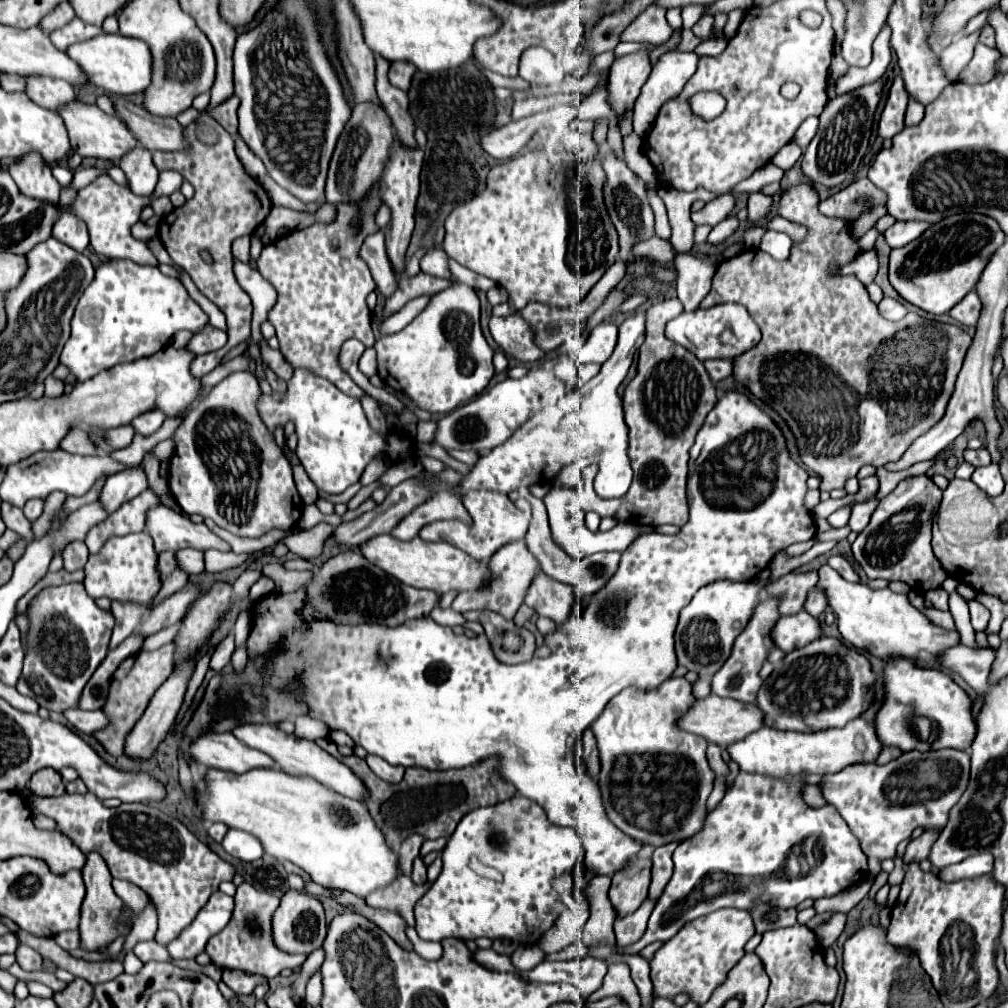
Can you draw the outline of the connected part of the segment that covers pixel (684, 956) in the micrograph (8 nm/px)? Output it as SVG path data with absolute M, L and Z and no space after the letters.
M723 908L693 922L687 922L671 940L667 940L651 960L651 982L655 998L675 998L677 994L687 994L697 1006L703 1006L715 988L719 988L729 970L745 954L745 944L755 934L755 924L751 912L737 908Z

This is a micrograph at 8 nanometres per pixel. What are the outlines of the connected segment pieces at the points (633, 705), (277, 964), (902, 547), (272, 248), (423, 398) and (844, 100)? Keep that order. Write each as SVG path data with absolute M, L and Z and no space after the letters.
M669 678L653 690L625 688L611 698L599 720L595 720L593 732L597 736L601 752L599 788L603 806L611 822L617 824L633 840L645 846L665 846L671 842L685 842L703 830L707 820L707 798L713 790L715 774L707 762L707 740L703 736L685 732L679 728L679 716L683 716L695 704L693 686L685 678Z
M243 882L237 886L235 894L235 912L229 920L229 924L215 934L207 946L205 952L209 954L211 962L219 966L221 970L243 970L249 974L261 974L265 978L275 978L283 968L299 968L305 962L305 954L289 954L277 948L273 942L273 930L271 930L271 916L277 906L271 904L271 894L255 890L251 884Z
M921 474L903 480L879 502L871 522L853 542L853 556L869 578L901 580L921 594L943 584L947 574L941 572L939 560L931 550L931 520L941 504L942 493L931 478Z
M375 182L365 198L337 202L333 222L315 222L303 230L293 230L267 244L257 260L261 276L277 290L277 302L269 310L269 322L275 328L281 344L279 350L287 362L293 368L315 368L315 372L327 376L341 392L355 398L361 398L365 392L339 366L339 350L347 338L357 338L365 346L373 346L375 342L367 306L367 296L375 290L375 282L359 250L367 236L381 230L375 222L379 206L383 206L381 186Z
M455 284L455 286L459 288L449 286L447 290L433 294L427 308L401 332L391 336L381 336L375 342L381 380L387 382L391 388L411 396L421 410L427 410L431 414L449 414L457 406L479 396L495 374L493 350L483 338L479 328L479 298L471 286L467 284Z
M877 80L873 84L867 84L859 90L853 90L849 94L843 94L827 102L827 108L819 116L821 124L819 124L817 136L807 146L801 160L801 170L811 182L831 188L845 182L851 174L857 172L859 162L867 152L867 144L869 144L871 128L873 128L873 114L881 98L881 88L883 84L881 80Z

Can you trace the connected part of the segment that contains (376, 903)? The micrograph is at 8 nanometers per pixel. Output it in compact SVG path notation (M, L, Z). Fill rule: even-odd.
M401 876L391 886L375 890L367 896L367 904L371 908L383 908L397 912L409 926L415 926L415 902L429 890L429 884L415 884L409 876Z

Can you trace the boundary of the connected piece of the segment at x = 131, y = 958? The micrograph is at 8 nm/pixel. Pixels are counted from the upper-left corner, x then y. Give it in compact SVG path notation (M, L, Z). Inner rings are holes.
M127 954L123 960L123 966L125 966L127 974L139 974L143 968L143 962L135 954Z

